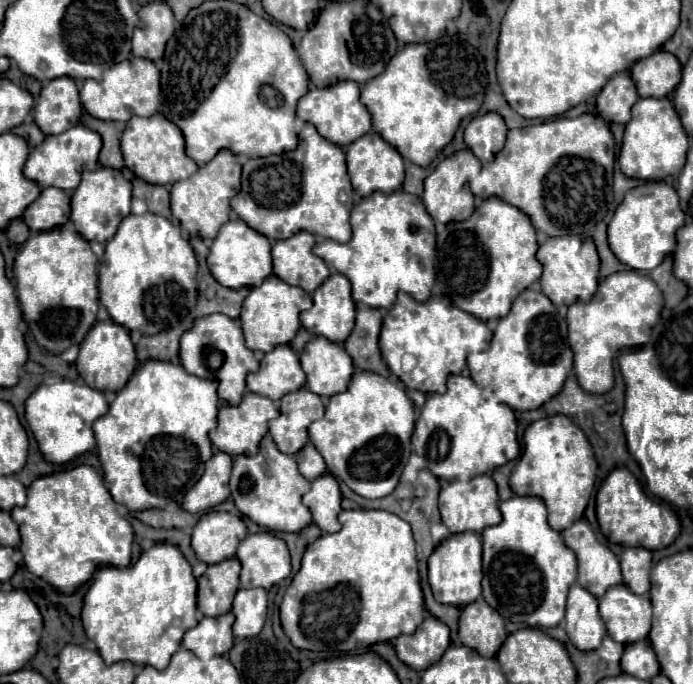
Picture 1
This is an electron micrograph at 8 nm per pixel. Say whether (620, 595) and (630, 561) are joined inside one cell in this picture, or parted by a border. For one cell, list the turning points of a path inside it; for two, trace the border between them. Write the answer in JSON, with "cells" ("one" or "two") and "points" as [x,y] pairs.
{"cells":"two","points":[[623,584],[626,584],[630,588],[630,591],[632,591],[632,593],[635,593],[636,595],[649,594]]}

